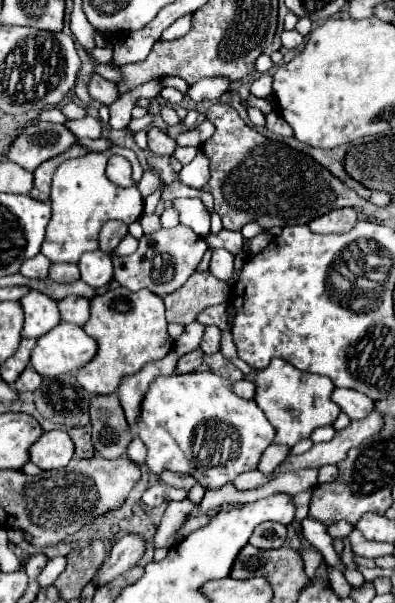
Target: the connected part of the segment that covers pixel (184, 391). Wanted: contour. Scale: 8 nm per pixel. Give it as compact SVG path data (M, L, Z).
M188 373L188 375L168 375L158 377L154 383L150 383L150 389L146 391L140 407L140 415L136 419L136 431L142 439L142 429L150 429L150 417L162 417L164 427L168 429L176 445L182 449L190 463L190 473L196 477L198 483L202 483L206 489L222 487L226 483L232 483L240 473L254 471L262 451L272 443L274 439L274 427L266 419L264 411L248 399L240 399L232 393L232 383L216 373Z

